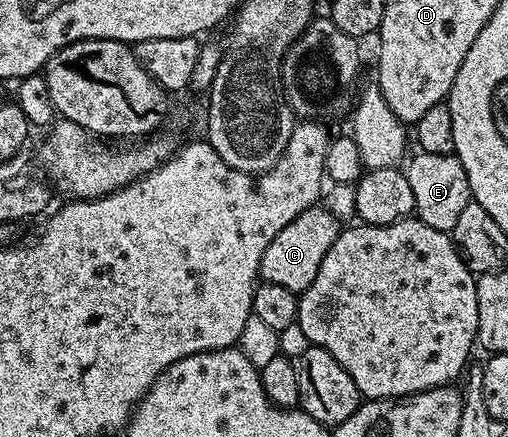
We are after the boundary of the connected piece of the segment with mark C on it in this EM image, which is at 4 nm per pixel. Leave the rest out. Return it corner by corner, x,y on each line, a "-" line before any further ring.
318,204
299,212
299,216
295,216
295,220
291,220
291,224
287,224
287,228
283,228
271,244
267,244
267,252
263,252
261,261
260,281
280,284
293,294
300,295
311,280
319,276
319,264
323,264
323,256
327,256
327,251
331,249
331,244
335,244
342,229
342,223
324,205

